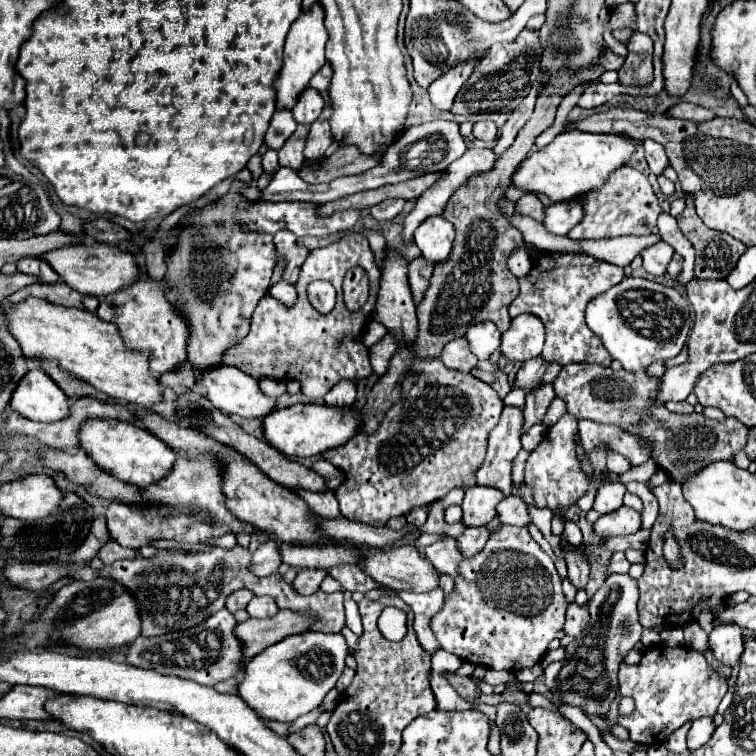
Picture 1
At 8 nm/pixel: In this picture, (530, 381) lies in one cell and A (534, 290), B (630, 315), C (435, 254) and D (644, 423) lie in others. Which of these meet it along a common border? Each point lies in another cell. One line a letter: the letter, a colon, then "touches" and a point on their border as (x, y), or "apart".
A: touches (550, 362)
B: apart
C: apart
D: touches (558, 374)

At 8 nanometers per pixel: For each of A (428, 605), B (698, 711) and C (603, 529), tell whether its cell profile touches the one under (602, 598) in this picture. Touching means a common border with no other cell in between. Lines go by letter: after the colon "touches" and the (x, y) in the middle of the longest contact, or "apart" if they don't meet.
A: apart
B: touches (617, 679)
C: apart

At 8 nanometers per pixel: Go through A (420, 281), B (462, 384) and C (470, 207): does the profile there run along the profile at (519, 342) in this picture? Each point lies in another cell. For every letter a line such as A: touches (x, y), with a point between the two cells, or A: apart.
A: apart
B: apart
C: touches (507, 327)

